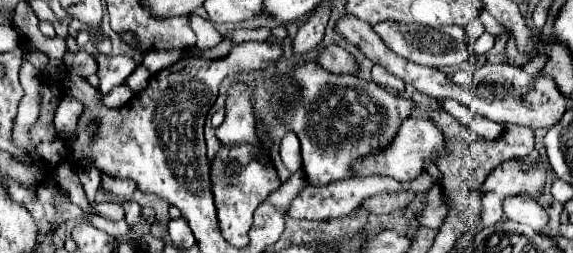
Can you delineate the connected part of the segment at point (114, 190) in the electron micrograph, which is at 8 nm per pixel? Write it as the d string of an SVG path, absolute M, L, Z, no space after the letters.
M101 173L101 189L103 189L103 193L109 193L113 197L123 197L127 201L127 199L131 199L133 191L137 189L137 183L133 183L131 179L117 179L113 175Z

